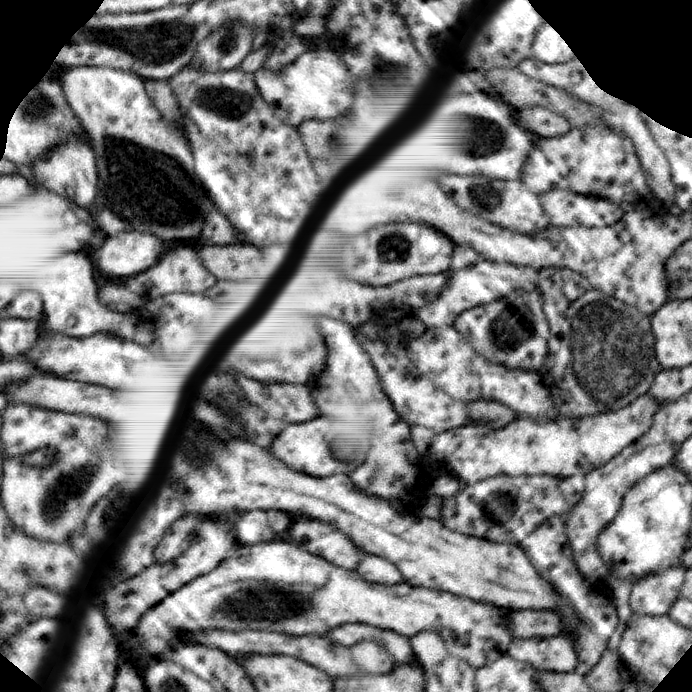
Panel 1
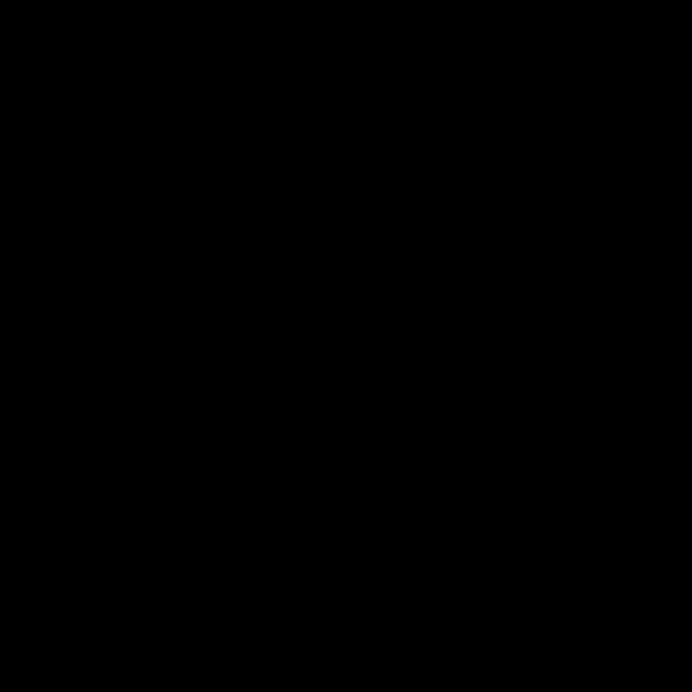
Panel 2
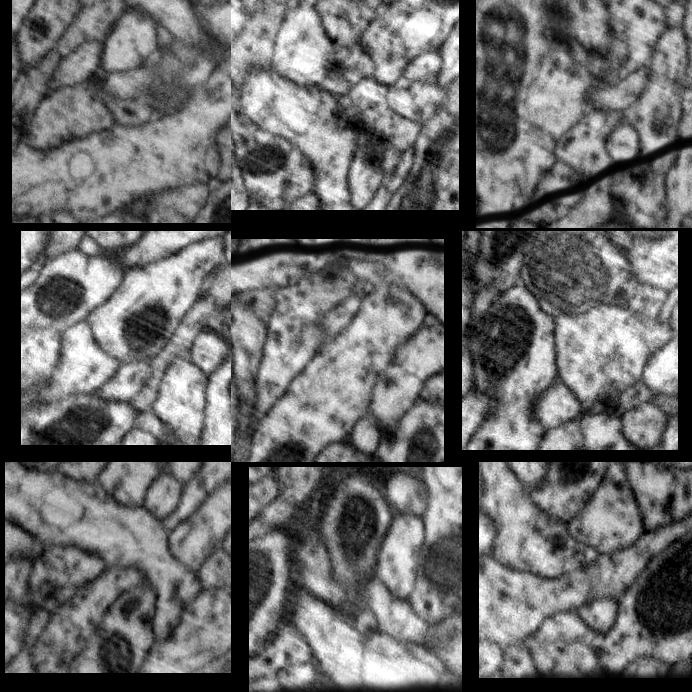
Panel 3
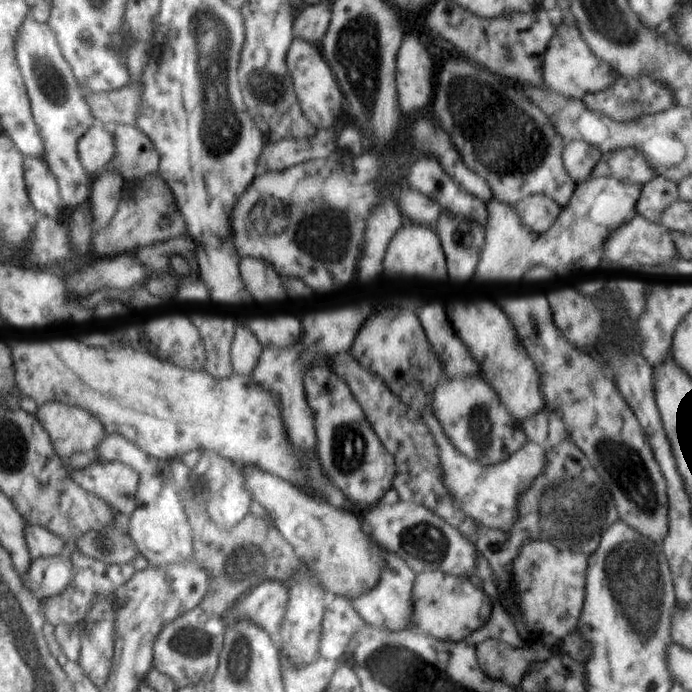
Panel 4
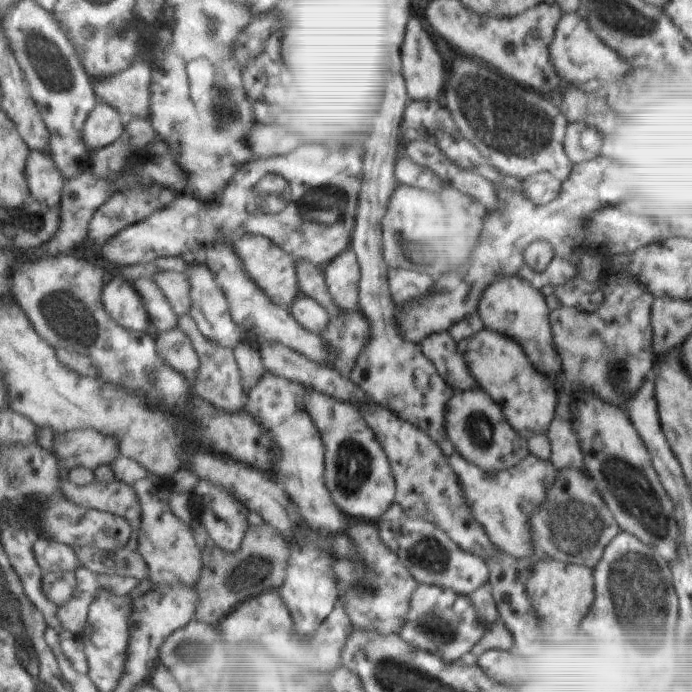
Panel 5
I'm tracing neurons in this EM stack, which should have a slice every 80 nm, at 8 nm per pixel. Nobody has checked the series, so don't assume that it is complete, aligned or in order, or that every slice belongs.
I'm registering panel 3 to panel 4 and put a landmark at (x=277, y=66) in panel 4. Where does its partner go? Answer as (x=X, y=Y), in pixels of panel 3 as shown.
(x=436, y=541)

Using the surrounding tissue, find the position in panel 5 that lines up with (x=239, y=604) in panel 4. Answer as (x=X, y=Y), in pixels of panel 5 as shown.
(x=240, y=612)

